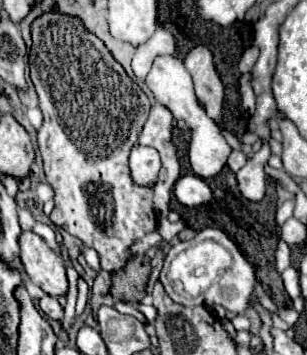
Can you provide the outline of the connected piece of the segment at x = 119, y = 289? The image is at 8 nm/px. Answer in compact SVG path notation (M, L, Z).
M135 255L117 275L113 275L111 295L125 303L139 303L145 297L151 263L147 255Z

